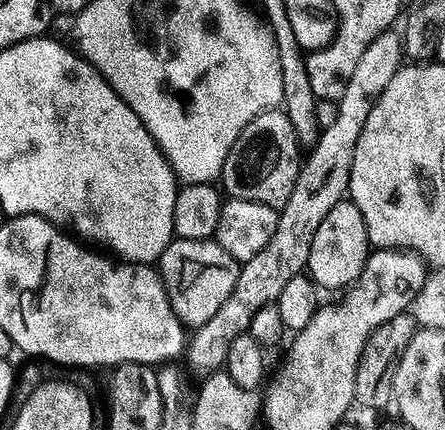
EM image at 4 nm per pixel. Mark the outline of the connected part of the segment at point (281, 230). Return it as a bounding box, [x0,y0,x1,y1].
[187,29,403,377]

